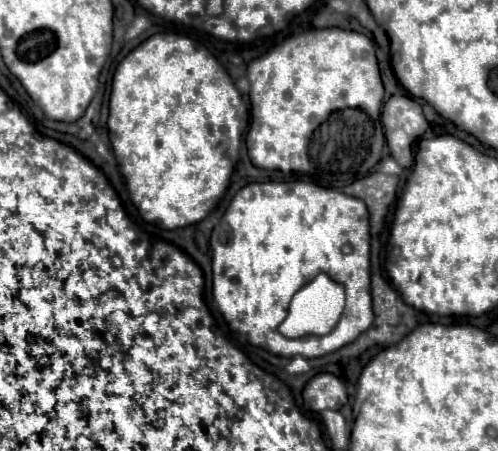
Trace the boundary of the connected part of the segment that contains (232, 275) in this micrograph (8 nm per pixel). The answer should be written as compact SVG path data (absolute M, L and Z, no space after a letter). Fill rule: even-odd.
M306 181L248 183L234 195L222 221L232 231L232 241L220 245L220 225L212 231L213 302L232 331L246 335L252 345L282 357L310 359L352 343L372 325L370 227L368 209L362 199ZM318 269L330 273L334 281L342 281L346 289L342 321L326 337L288 341L276 329L286 319L290 297Z

